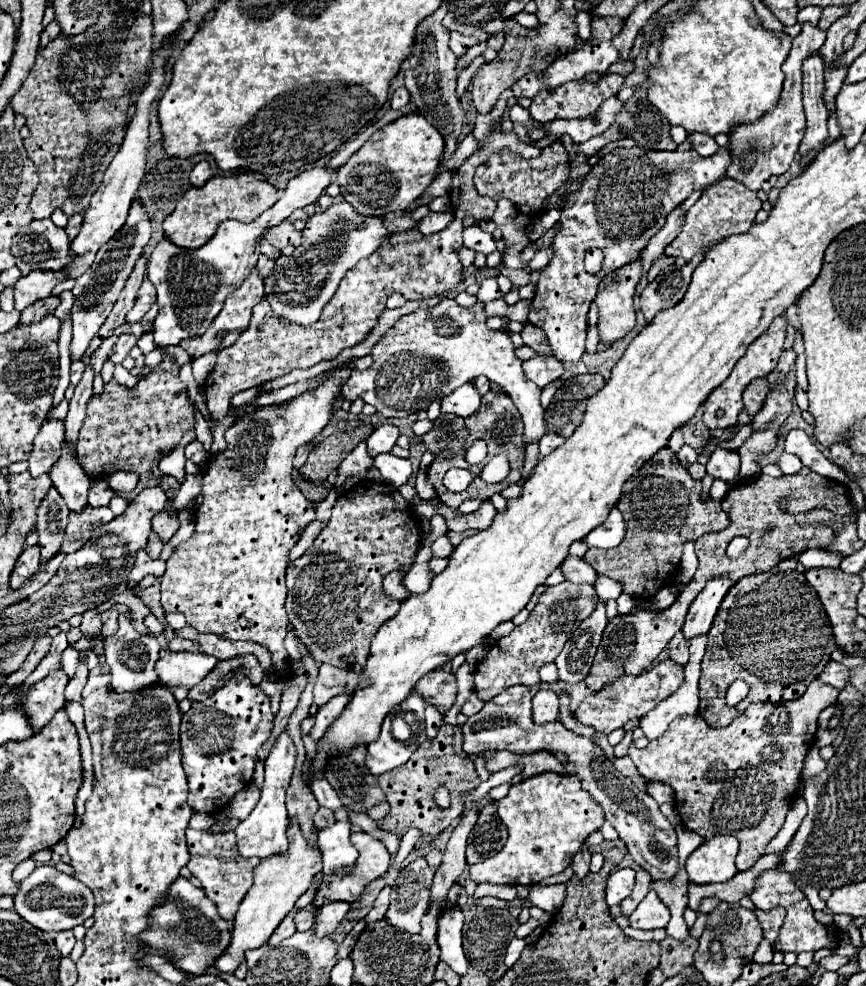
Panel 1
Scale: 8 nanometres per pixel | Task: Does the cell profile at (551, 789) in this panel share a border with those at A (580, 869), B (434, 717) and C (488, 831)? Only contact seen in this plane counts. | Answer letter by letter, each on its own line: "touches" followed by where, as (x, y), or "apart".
A: touches (579, 849)
B: apart
C: touches (506, 838)

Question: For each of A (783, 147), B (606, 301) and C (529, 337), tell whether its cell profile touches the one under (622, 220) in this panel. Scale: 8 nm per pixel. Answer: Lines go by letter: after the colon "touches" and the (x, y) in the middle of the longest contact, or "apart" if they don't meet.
A: touches (731, 159)
B: touches (609, 273)
C: touches (543, 334)

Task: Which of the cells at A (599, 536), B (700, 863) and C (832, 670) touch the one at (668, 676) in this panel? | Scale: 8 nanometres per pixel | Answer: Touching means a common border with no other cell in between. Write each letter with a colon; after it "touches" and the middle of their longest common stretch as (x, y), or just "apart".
A: apart
B: apart
C: apart

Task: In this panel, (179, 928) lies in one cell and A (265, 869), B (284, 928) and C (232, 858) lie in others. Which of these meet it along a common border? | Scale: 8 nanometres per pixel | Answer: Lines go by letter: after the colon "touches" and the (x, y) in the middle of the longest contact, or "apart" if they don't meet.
A: touches (226, 946)
B: apart
C: touches (215, 906)

